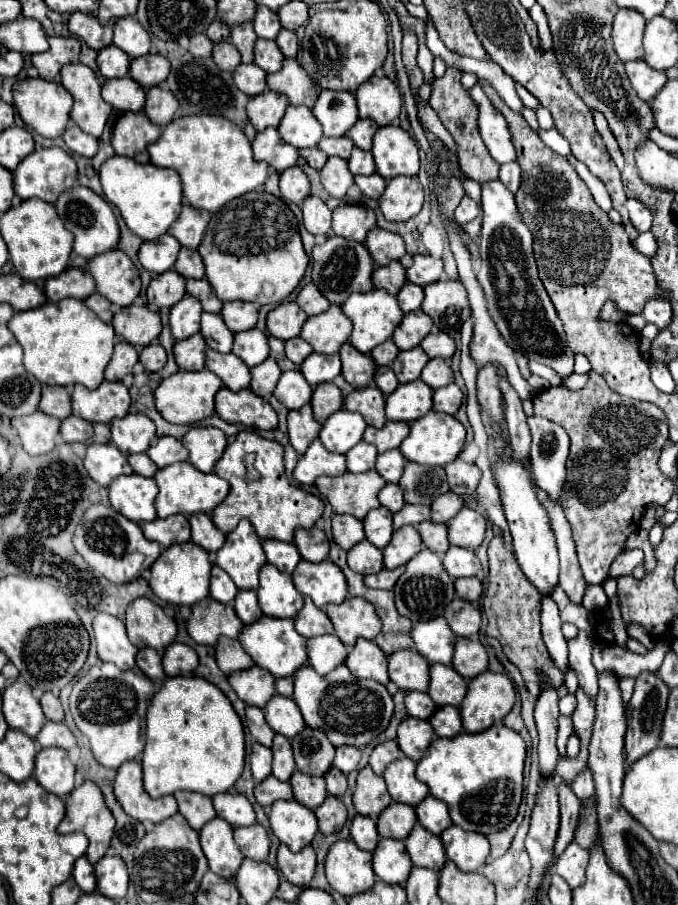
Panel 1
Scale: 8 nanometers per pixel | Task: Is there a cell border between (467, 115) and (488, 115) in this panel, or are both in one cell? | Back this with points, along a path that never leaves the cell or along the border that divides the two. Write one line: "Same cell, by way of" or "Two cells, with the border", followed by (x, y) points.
Two cells, with the border (470, 90), (473, 101), (477, 104), (477, 109), (479, 110), (478, 124), (481, 137), (485, 142), (486, 148), (489, 150), (490, 156), (500, 164)

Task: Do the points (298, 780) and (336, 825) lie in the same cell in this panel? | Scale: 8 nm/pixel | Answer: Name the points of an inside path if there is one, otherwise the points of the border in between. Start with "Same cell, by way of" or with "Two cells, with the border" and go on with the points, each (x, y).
Two cells, with the border (314, 810), (317, 809), (319, 805), (323, 804), (323, 801), (325, 801), (328, 794)

